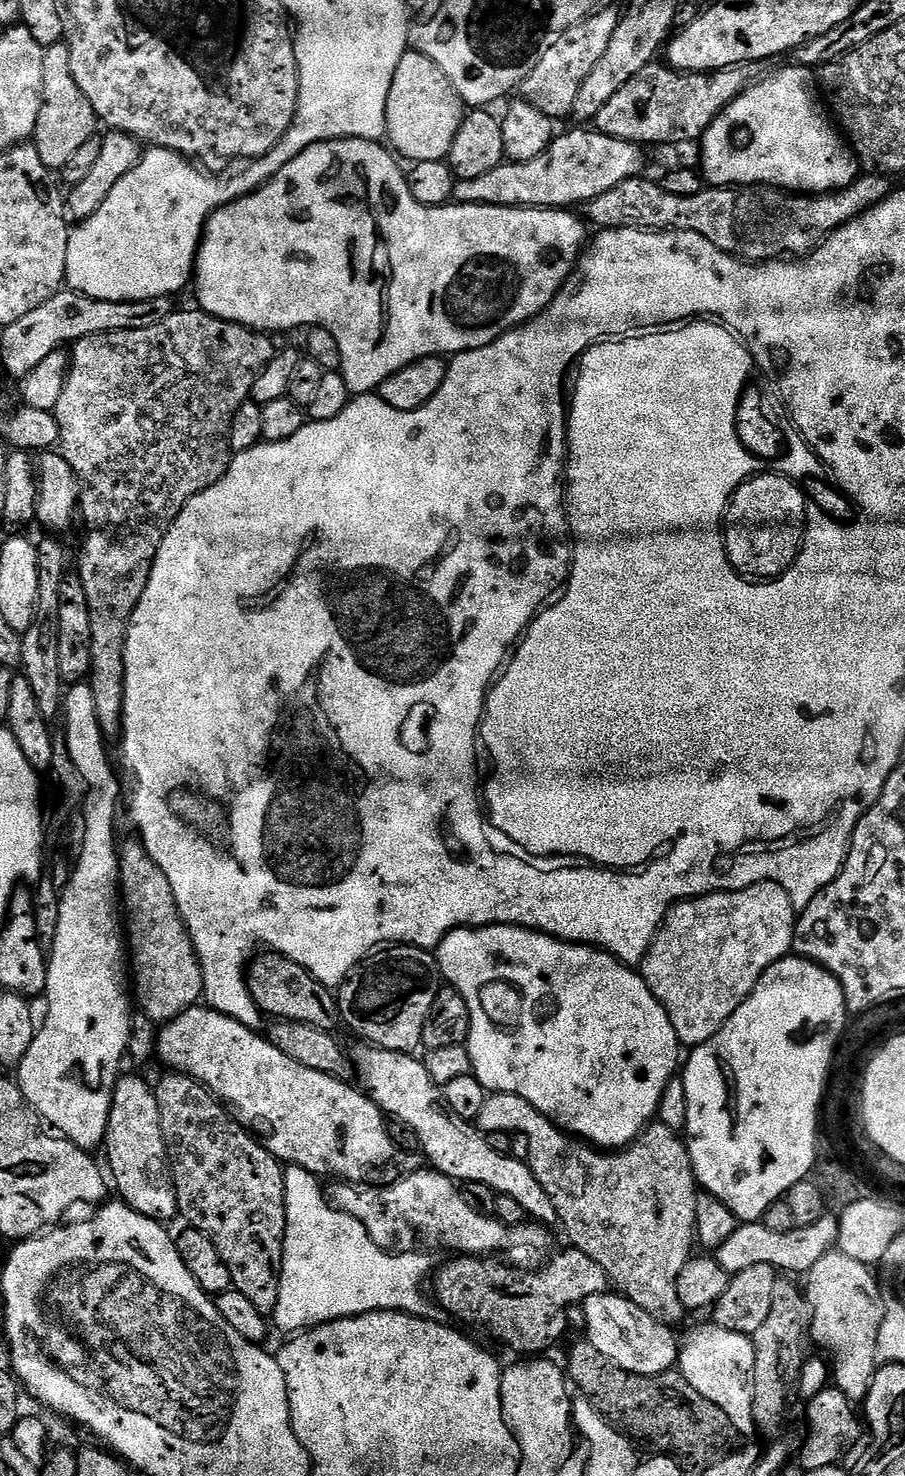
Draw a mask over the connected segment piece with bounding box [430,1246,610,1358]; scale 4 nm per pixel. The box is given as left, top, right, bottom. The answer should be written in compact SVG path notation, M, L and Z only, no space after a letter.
M568 1246L557 1256L556 1253L549 1255L546 1263L535 1270L501 1260L457 1255L449 1264L435 1269L430 1292L435 1303L439 1307L441 1304L454 1319L472 1328L484 1328L490 1339L516 1352L524 1352L520 1354L528 1358L547 1353L547 1348L554 1347L563 1338L564 1331L569 1331L567 1311L572 1306L603 1296L610 1288L606 1270L574 1246Z

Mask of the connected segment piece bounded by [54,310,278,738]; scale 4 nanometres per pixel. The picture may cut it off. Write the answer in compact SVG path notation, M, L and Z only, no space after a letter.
M174 310L166 318L162 318L162 322L154 326L146 326L146 330L118 330L106 334L94 334L71 345L68 377L64 383L62 398L58 398L58 406L54 411L62 441L58 452L73 468L81 486L78 516L81 521L84 519L84 545L80 548L78 575L82 582L82 590L86 590L86 606L90 606L90 638L92 639L90 642L92 670L86 683L94 690L94 703L98 705L98 726L102 726L105 737L119 737L124 727L124 679L126 678L124 651L128 627L142 594L146 594L146 586L150 582L150 574L158 558L158 550L170 526L176 521L178 514L182 514L186 502L202 494L202 490L214 486L214 482L218 482L228 473L234 455L230 446L230 422L234 422L234 414L238 414L238 406L242 406L250 399L257 372L266 370L270 358L276 356L278 344L272 340L275 339L267 332L256 332L253 328L211 316L208 312Z

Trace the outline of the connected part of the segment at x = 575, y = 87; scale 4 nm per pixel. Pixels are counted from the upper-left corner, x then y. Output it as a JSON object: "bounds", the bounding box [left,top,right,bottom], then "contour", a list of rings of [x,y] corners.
{"bounds":[519,8,621,122],"contour":[[[602,8],[574,27],[559,33],[553,39],[556,41],[548,49],[545,47],[541,51],[538,66],[534,66],[534,70],[530,70],[530,74],[520,83],[519,95],[534,106],[538,106],[538,110],[552,117],[553,121],[560,122],[563,116],[566,118],[572,116],[574,98],[578,98],[578,90],[582,90],[582,82],[586,82],[598,58],[602,58],[602,54],[606,54],[606,46],[610,46],[610,38],[618,26],[621,13],[615,12],[612,8]]]}

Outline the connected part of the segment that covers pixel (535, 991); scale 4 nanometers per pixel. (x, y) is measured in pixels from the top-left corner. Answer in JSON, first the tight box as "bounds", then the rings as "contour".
{"bounds":[434,924,682,1150],"contour":[[[486,924],[483,928],[455,928],[442,938],[442,942],[434,949],[436,961],[440,964],[440,975],[451,987],[456,988],[470,1010],[470,1034],[467,1050],[472,1063],[472,1075],[489,1094],[505,1092],[518,1094],[518,1098],[526,1098],[530,1106],[534,1106],[553,1124],[563,1128],[565,1132],[601,1149],[623,1150],[657,1119],[656,1111],[662,1098],[662,1090],[678,1072],[682,1060],[682,1045],[666,1010],[654,998],[650,986],[646,986],[644,977],[635,967],[623,964],[608,952],[601,952],[586,944],[570,944],[538,932],[535,928],[520,928],[516,924]]]}

